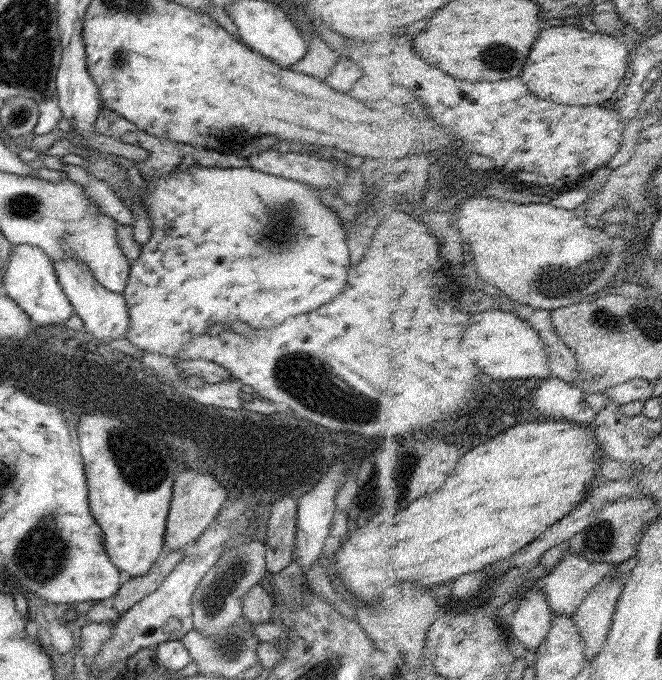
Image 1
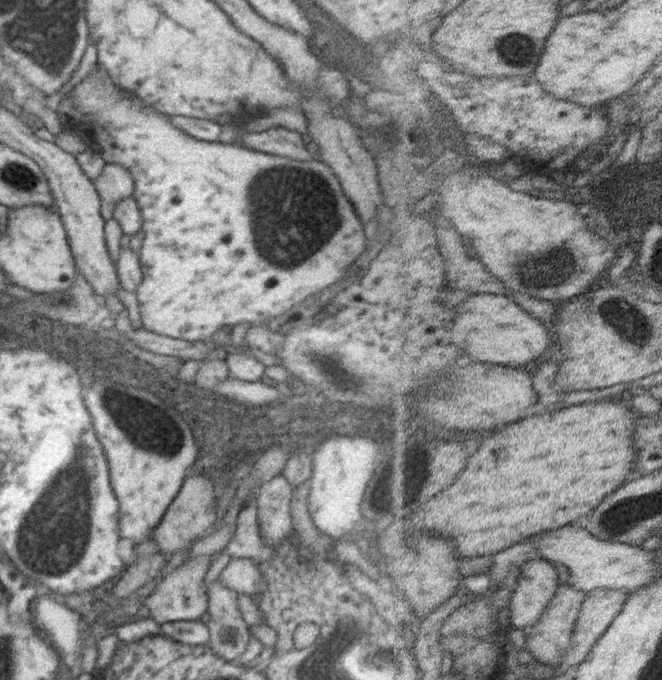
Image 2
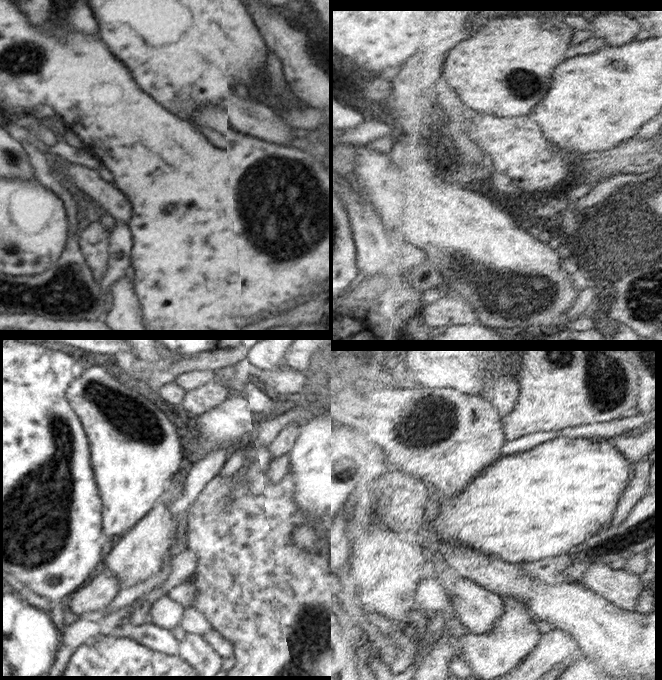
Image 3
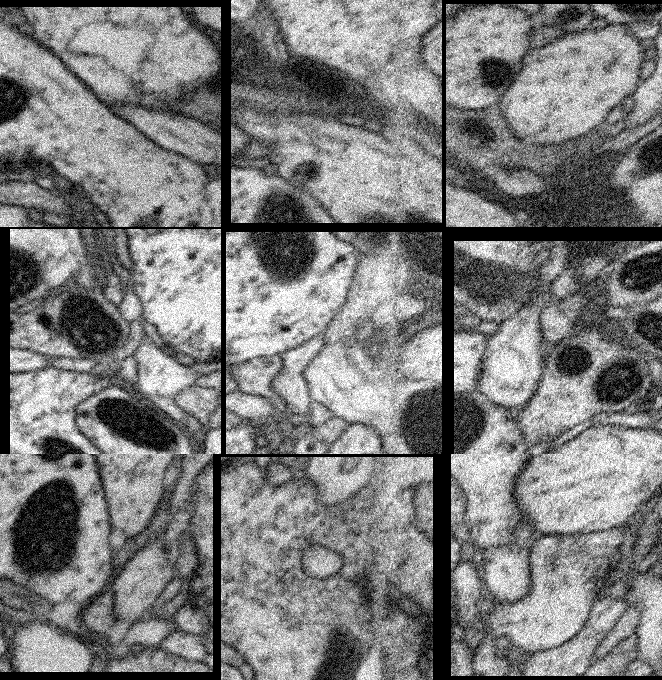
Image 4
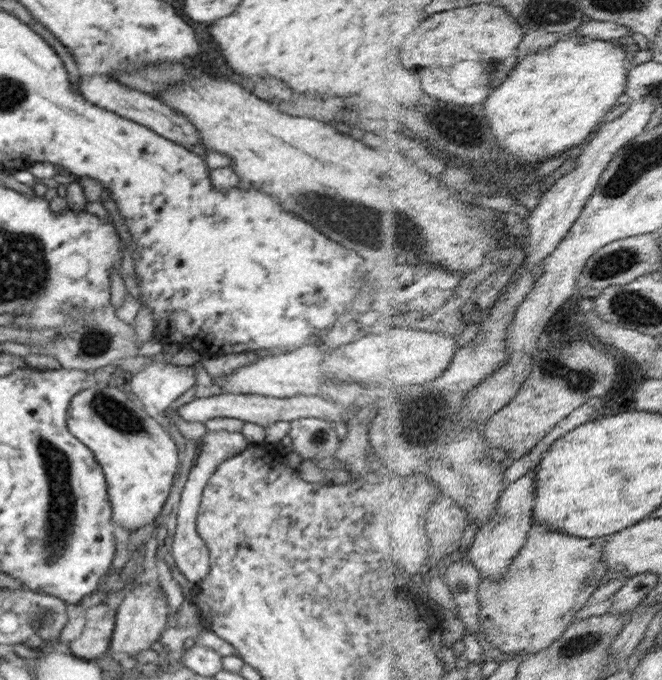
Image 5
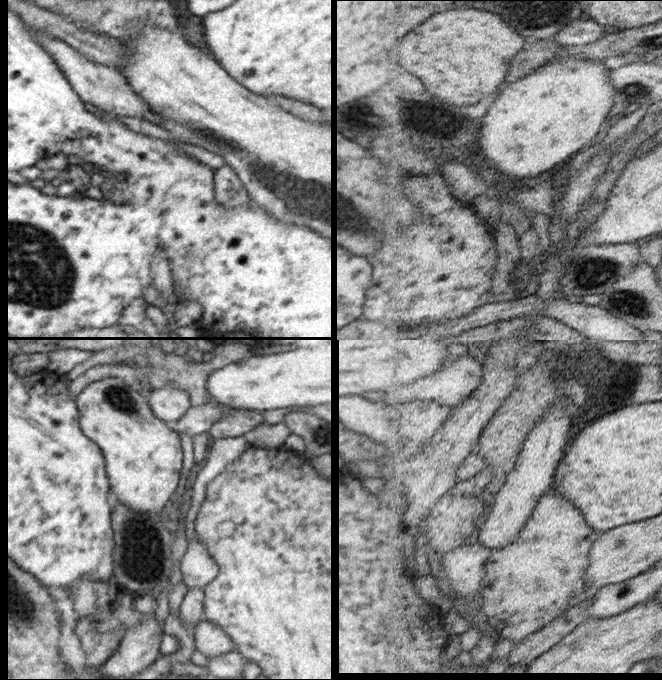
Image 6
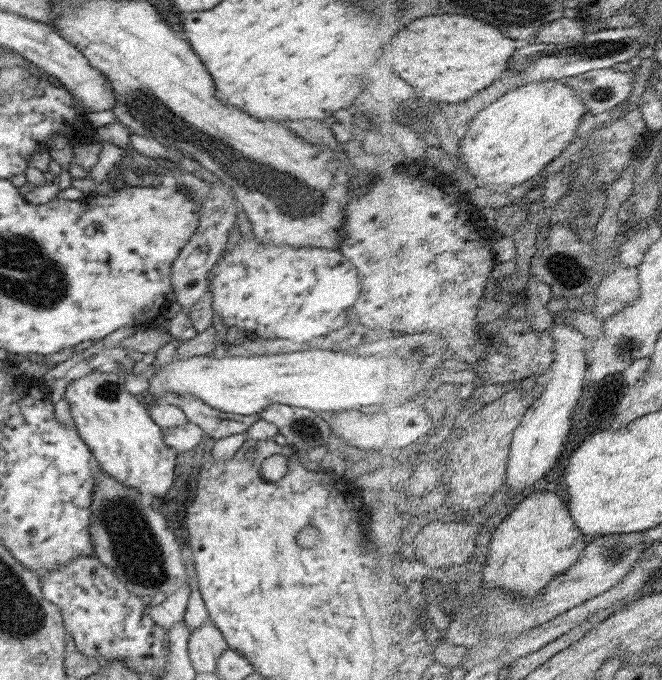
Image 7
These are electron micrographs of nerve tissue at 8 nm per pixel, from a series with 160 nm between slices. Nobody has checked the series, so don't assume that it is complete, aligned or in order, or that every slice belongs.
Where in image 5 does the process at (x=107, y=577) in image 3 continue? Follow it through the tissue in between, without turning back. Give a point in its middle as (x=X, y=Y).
(x=99, y=627)

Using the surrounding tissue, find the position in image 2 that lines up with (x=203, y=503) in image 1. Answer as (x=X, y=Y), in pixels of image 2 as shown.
(x=213, y=485)

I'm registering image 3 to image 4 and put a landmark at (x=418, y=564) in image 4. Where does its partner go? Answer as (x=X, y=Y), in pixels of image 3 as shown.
(x=393, y=570)

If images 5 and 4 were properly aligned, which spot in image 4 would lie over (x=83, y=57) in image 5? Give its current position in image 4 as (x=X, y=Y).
(x=82, y=63)

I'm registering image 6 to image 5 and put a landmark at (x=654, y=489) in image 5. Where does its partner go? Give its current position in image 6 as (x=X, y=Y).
(x=661, y=481)

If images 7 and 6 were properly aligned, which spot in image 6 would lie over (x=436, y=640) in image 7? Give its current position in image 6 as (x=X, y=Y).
(x=443, y=632)

